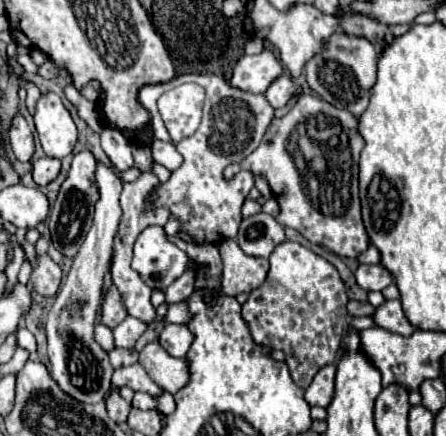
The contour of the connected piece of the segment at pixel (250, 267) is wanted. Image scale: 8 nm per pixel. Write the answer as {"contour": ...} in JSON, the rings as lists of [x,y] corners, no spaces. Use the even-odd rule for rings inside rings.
{"contour":[[[224,239],[220,243],[220,257],[224,259],[222,291],[228,295],[238,295],[242,291],[252,291],[262,285],[268,273],[268,259],[246,255],[234,239]]]}

